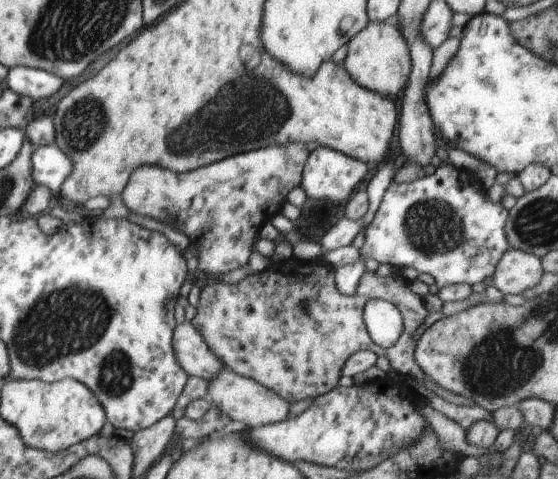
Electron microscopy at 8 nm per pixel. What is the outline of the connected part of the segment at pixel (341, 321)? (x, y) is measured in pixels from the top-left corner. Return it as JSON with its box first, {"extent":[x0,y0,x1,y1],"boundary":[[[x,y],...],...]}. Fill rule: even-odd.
{"extent":[190,256,432,405],"boundary":[[[291,256],[272,263],[262,271],[251,272],[247,278],[235,284],[207,283],[200,290],[200,299],[195,307],[196,314],[190,323],[225,367],[241,376],[252,378],[261,386],[277,393],[290,405],[303,398],[316,399],[332,391],[338,386],[337,382],[342,376],[342,368],[347,359],[357,351],[365,349],[371,350],[377,356],[386,356],[399,374],[412,376],[419,382],[425,380],[427,376],[414,357],[418,340],[413,336],[432,310],[426,307],[423,298],[411,291],[410,282],[400,274],[381,277],[366,271],[360,277],[355,295],[348,295],[333,285],[333,274],[325,274],[325,268],[321,259],[305,262]],[[371,299],[392,302],[402,312],[403,332],[399,340],[388,349],[377,346],[365,327],[363,310]]]}

